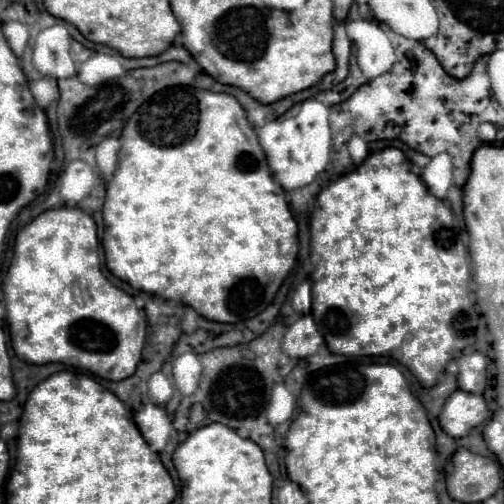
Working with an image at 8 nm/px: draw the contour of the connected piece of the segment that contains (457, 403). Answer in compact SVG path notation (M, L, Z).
M457 389L443 405L439 415L439 425L445 433L459 439L465 437L473 427L487 419L487 403L483 395L473 395Z

